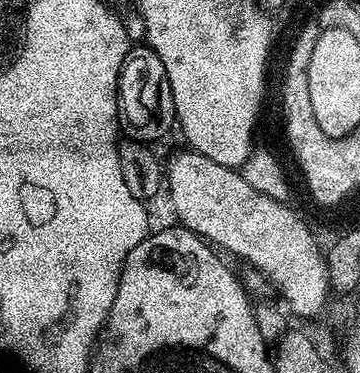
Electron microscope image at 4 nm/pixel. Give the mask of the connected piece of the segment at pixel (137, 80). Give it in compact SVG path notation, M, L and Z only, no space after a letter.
M140 46L124 60L120 80L116 82L118 118L127 138L152 145L155 139L162 138L171 127L177 126L177 117L174 97L170 93L170 81L166 77L166 65L162 65L158 53L154 53L151 47Z

